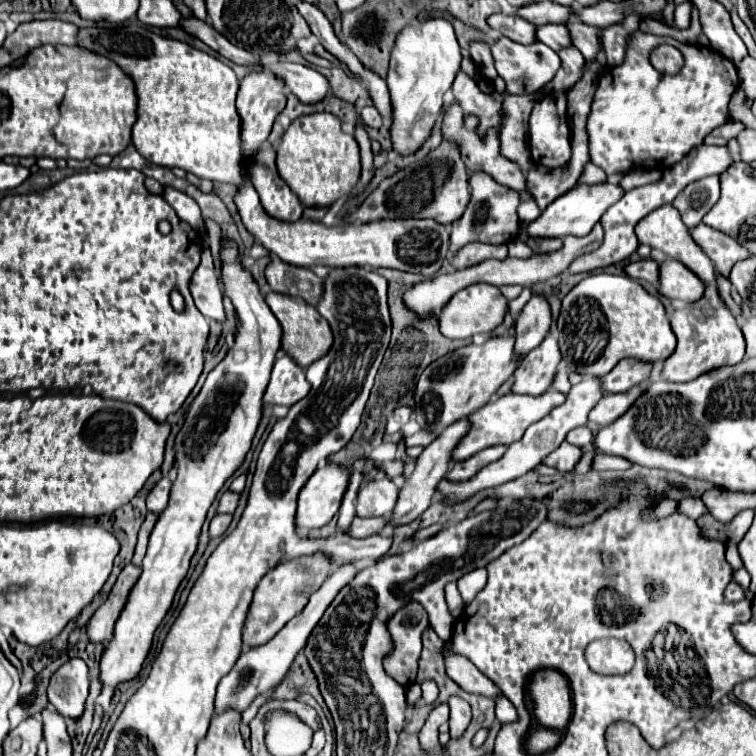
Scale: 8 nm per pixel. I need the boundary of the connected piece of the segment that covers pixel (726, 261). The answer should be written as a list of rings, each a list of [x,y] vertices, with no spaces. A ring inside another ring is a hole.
[[[705,223],[697,225],[691,231],[691,235],[693,235],[695,243],[705,251],[705,255],[713,261],[715,269],[719,273],[723,273],[725,277],[729,275],[731,265],[751,257],[751,253],[739,241],[735,241],[733,237],[729,237],[725,233],[719,233],[717,229],[707,227]]]

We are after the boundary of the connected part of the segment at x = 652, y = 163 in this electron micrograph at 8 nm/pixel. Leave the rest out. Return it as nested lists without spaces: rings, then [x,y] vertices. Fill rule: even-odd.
[[[637,31],[631,37],[625,63],[619,67],[607,67],[599,79],[597,93],[591,105],[591,115],[587,121],[589,153],[593,155],[593,163],[605,169],[605,173],[609,175],[625,173],[637,167],[649,167],[649,169],[659,167],[661,171],[665,171],[667,167],[681,161],[681,157],[685,157],[691,149],[699,147],[713,129],[729,121],[729,99],[737,87],[739,87],[739,77],[735,65],[721,53],[713,51],[711,47],[687,45],[671,37],[657,37]],[[661,43],[675,45],[683,53],[685,65],[677,75],[659,73],[649,63],[649,53]]]

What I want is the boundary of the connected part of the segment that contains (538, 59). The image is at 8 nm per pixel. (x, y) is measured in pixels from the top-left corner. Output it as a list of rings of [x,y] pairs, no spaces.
[[[499,37],[491,45],[491,53],[493,53],[493,59],[495,59],[495,69],[505,79],[507,91],[511,95],[521,95],[521,93],[531,95],[531,93],[539,91],[545,83],[549,83],[553,79],[553,75],[561,67],[559,55],[539,41],[533,43],[533,45],[521,45],[521,43],[507,39],[507,37]]]

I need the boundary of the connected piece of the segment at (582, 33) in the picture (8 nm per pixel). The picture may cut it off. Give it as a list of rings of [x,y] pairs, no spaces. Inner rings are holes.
[[[569,21],[569,33],[573,37],[573,45],[583,53],[587,61],[593,61],[597,53],[601,51],[601,41],[599,41],[599,29],[581,21]]]

